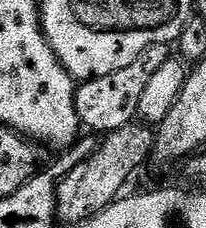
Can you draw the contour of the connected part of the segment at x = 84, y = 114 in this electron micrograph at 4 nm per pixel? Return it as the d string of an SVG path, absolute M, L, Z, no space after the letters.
M169 44L150 45L150 49L146 49L130 65L126 65L126 69L118 69L106 77L83 80L76 88L76 108L81 124L92 133L109 133L131 124L137 118L140 98L150 77L154 77L154 73L158 73L158 69L162 69L169 58Z

